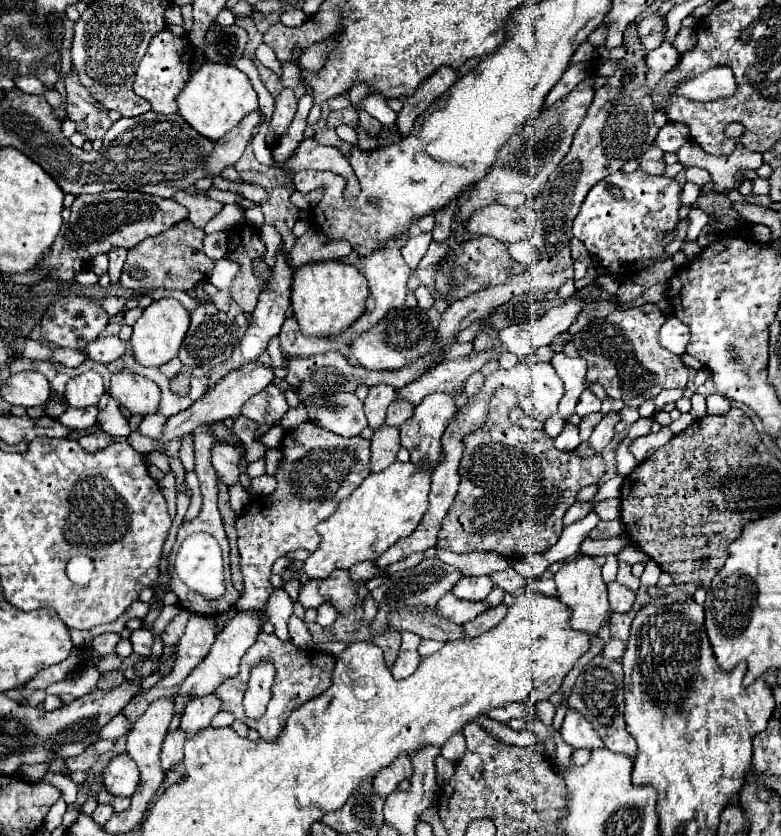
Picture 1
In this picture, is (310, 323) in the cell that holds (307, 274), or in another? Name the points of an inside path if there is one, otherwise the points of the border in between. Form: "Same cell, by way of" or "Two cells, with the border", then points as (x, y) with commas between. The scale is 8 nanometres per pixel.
Same cell, by way of (307, 317)

